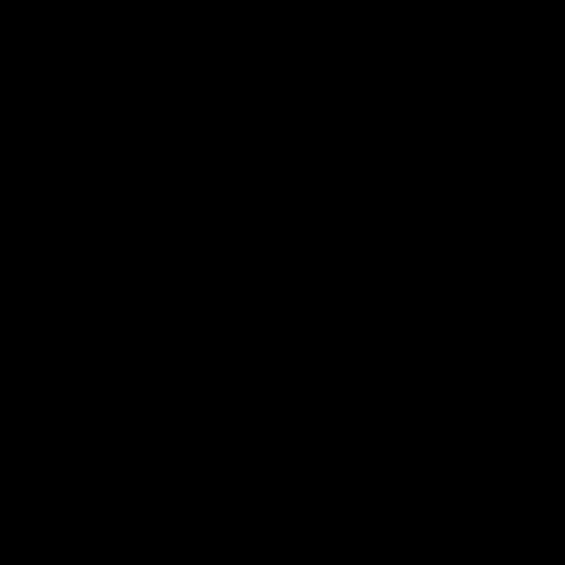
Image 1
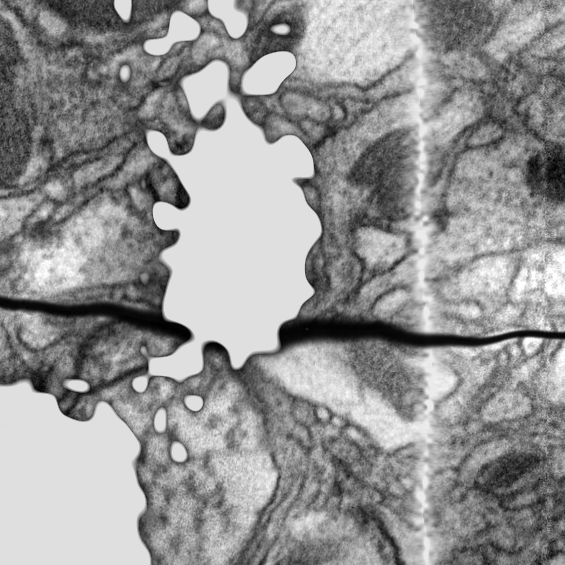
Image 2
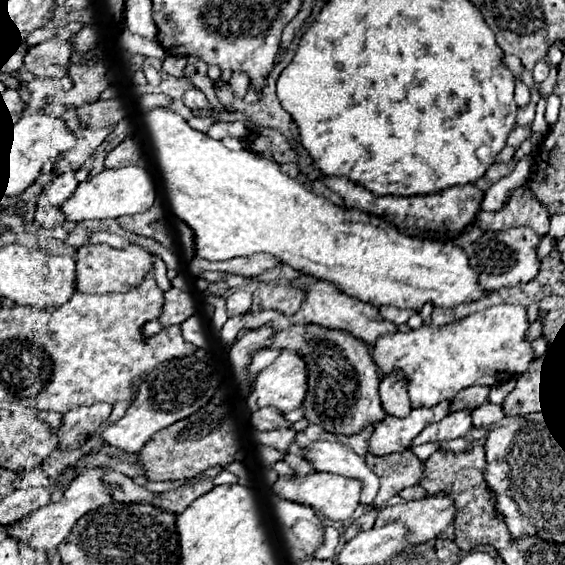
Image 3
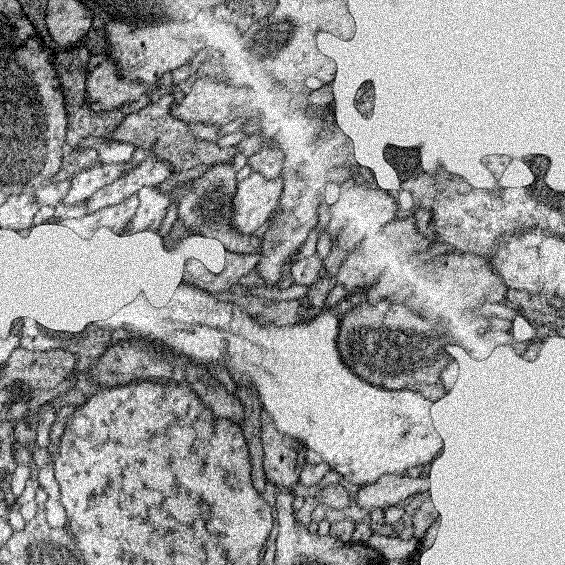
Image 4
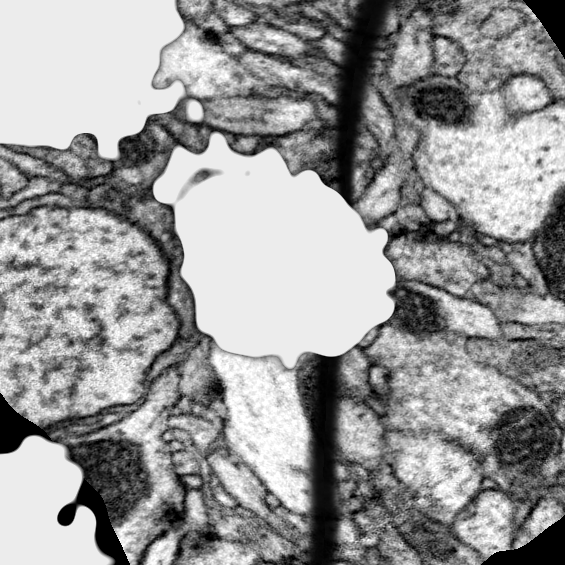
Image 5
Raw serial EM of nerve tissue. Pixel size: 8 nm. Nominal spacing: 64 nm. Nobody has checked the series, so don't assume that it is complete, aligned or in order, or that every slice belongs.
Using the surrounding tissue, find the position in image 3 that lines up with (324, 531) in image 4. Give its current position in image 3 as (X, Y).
(213, 75)

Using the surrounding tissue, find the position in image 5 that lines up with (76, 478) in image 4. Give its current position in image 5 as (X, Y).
(13, 238)

